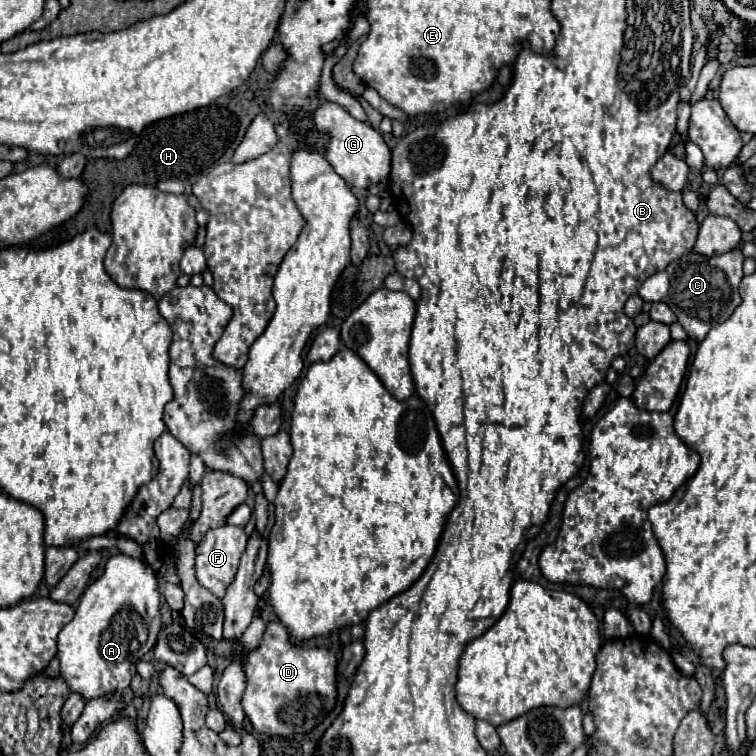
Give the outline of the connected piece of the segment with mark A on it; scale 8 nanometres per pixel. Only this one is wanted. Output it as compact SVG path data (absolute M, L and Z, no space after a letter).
M124 553L110 555L104 573L88 585L76 607L74 619L58 635L60 675L70 685L70 691L80 693L86 701L108 693L122 693L130 685L130 665L138 663L148 651L154 649L160 631L160 591L154 569L144 557L130 557Z

